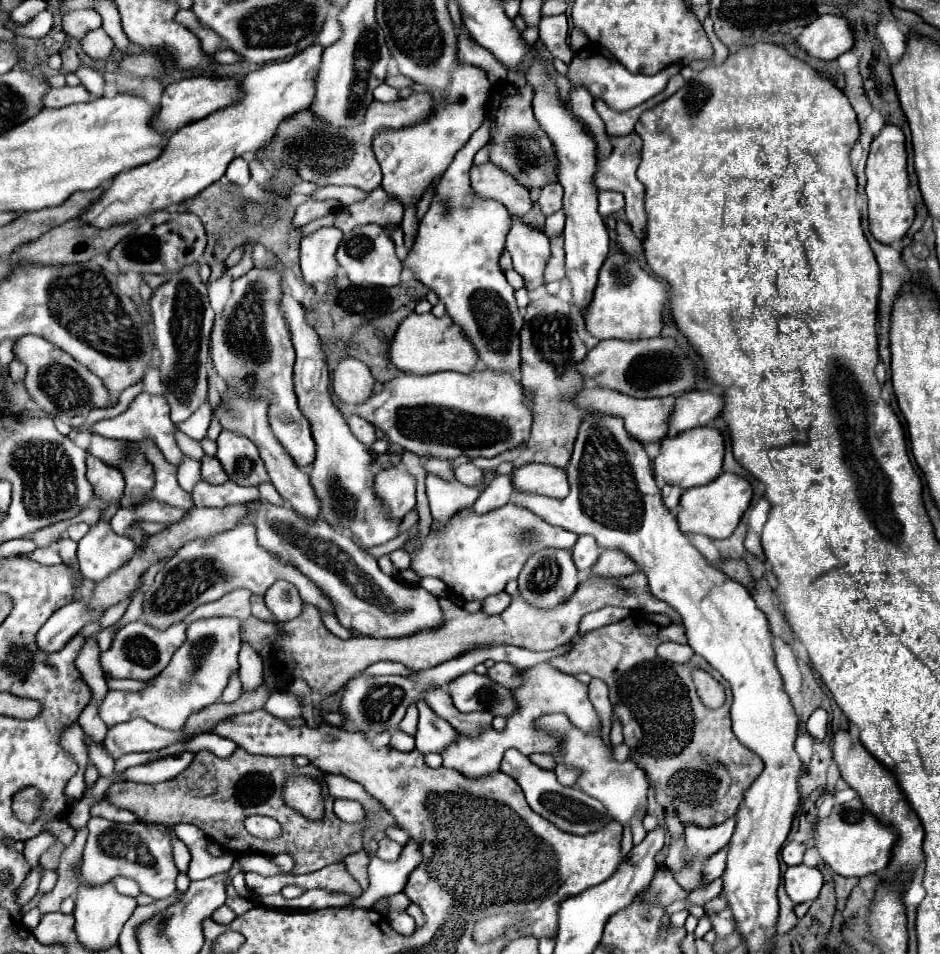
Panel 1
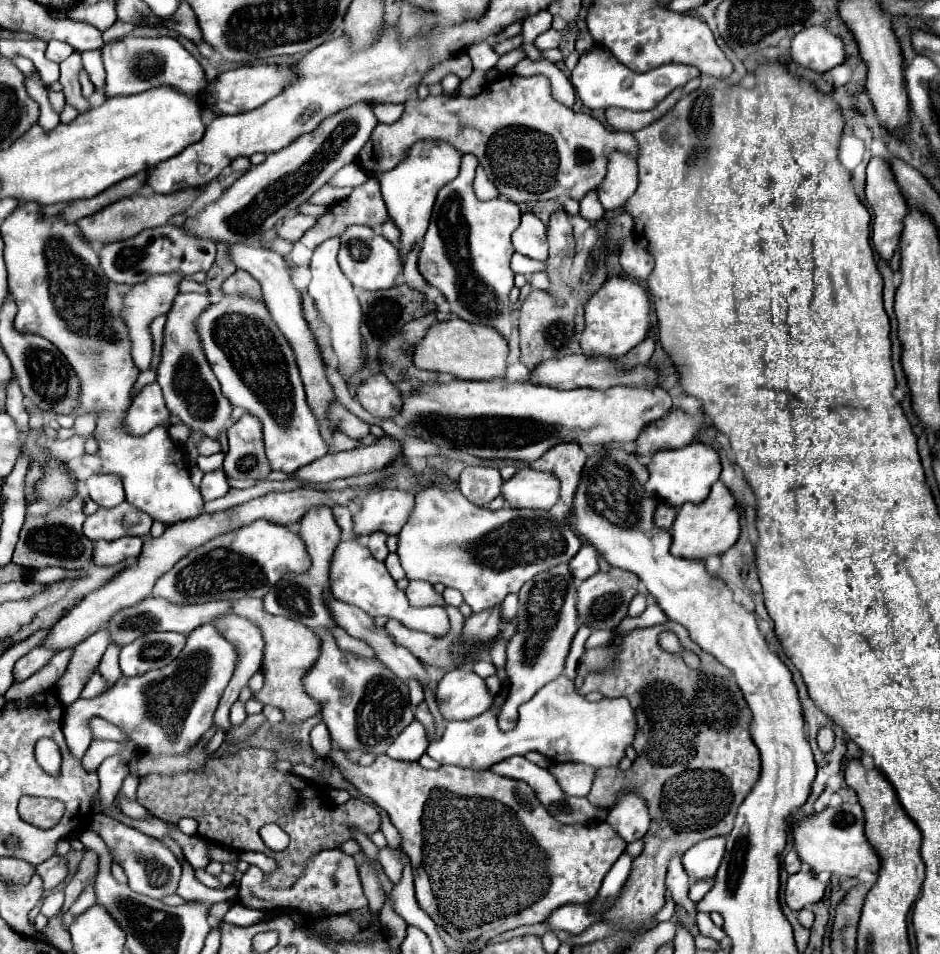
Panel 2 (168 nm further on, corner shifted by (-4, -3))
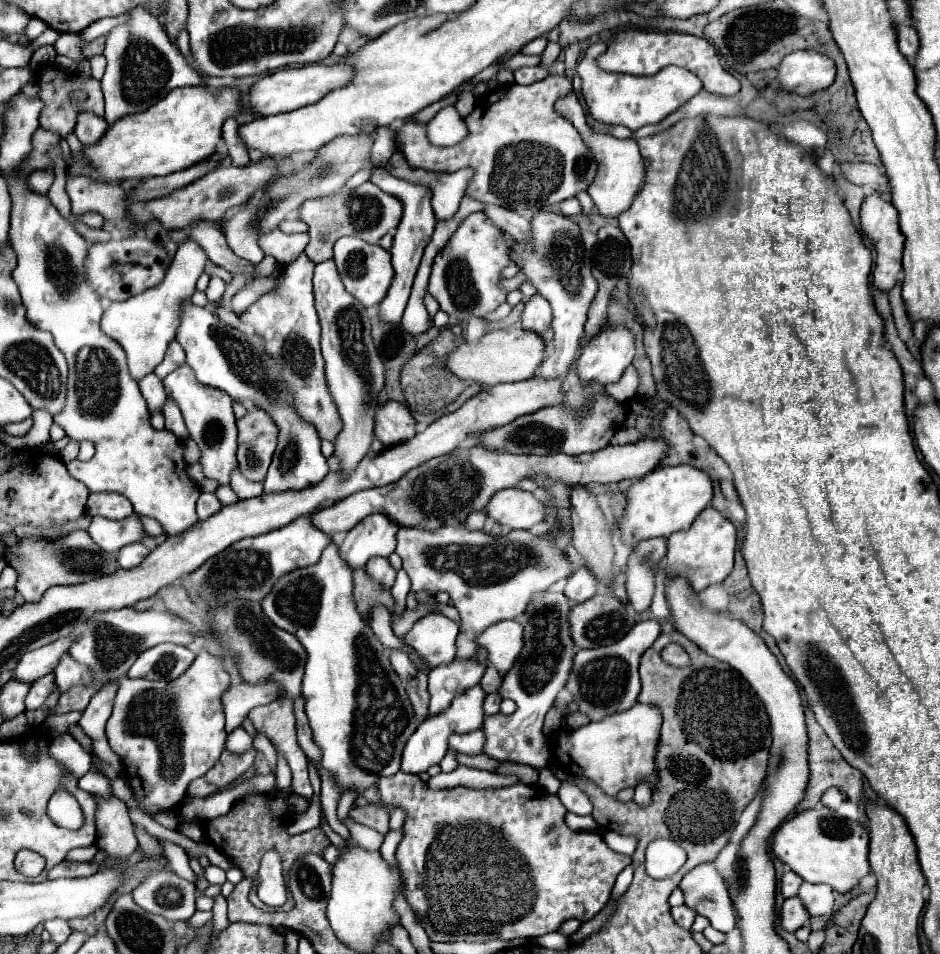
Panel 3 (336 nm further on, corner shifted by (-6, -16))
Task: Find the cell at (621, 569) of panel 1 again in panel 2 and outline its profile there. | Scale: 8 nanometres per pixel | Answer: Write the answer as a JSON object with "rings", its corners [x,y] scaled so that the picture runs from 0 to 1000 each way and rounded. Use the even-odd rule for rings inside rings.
{"rings":[[[652,594],[648,601],[637,599],[631,605],[622,607],[614,615],[614,643],[620,651],[624,651],[620,655],[624,655],[629,659],[654,661],[656,655],[667,645],[669,630],[673,628],[673,624],[680,622],[680,611],[682,609],[678,607],[678,603],[673,603],[671,599],[665,599],[665,596],[656,596],[656,594]]]}

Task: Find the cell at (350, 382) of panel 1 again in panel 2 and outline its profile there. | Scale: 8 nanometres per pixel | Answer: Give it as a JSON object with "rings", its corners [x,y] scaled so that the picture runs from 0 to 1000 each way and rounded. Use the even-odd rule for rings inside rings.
{"rings":[[[407,391],[397,393],[386,401],[380,408],[380,418],[397,437],[403,439],[418,439],[429,425],[427,412]]]}

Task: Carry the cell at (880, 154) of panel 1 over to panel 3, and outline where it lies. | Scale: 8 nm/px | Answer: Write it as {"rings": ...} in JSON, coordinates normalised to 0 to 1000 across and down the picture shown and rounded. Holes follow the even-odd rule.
{"rings":[[[933,201],[922,203],[918,214],[916,214],[916,239],[929,252],[929,260],[933,264],[931,283],[929,283],[929,298],[931,298],[931,302],[946,306],[952,300],[952,291],[959,283],[959,264],[961,264],[961,254],[963,254],[963,249],[956,241],[956,235],[954,235],[952,216],[944,210],[939,210]]]}

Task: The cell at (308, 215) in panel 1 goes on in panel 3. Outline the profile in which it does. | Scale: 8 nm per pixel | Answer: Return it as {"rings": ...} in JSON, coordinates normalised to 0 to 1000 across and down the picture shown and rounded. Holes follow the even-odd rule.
{"rings":[[[299,241],[280,245],[276,249],[280,264],[286,268],[293,268],[299,279],[310,277],[314,273],[314,268],[322,266],[327,254],[329,254],[327,245],[303,245]]]}

